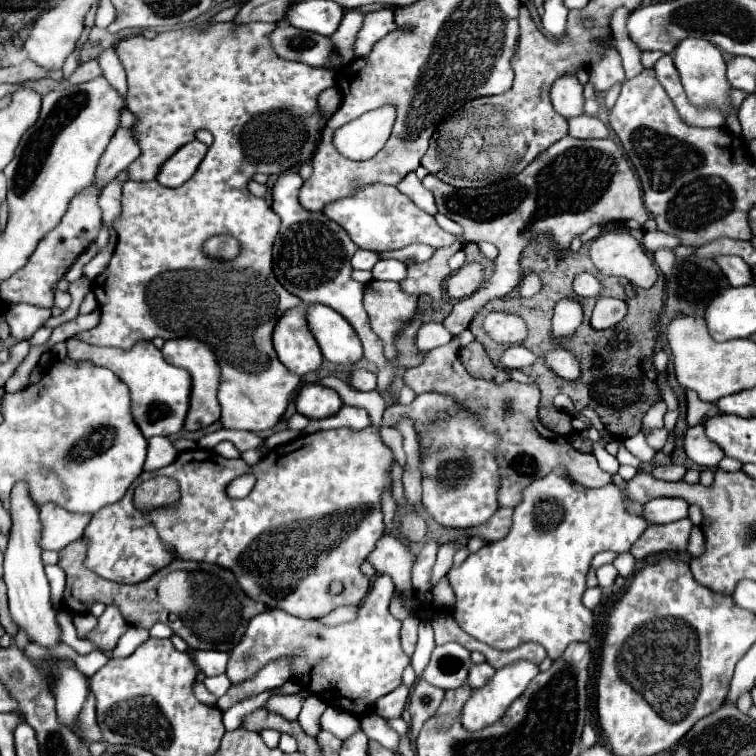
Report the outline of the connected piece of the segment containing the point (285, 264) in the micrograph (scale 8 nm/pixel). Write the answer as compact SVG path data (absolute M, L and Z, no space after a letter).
M284 171L274 187L272 187L272 209L280 215L282 227L278 231L276 243L274 243L274 273L280 283L298 295L306 305L310 303L322 303L338 311L358 333L364 355L370 363L378 367L378 393L384 397L386 405L394 405L398 397L392 393L392 381L394 381L394 363L384 357L384 345L380 337L372 331L366 309L364 309L364 289L360 283L350 279L352 265L350 259L358 251L358 247L348 239L346 231L330 221L324 213L312 213L300 207L298 203L298 191L302 187L302 177L296 171Z

